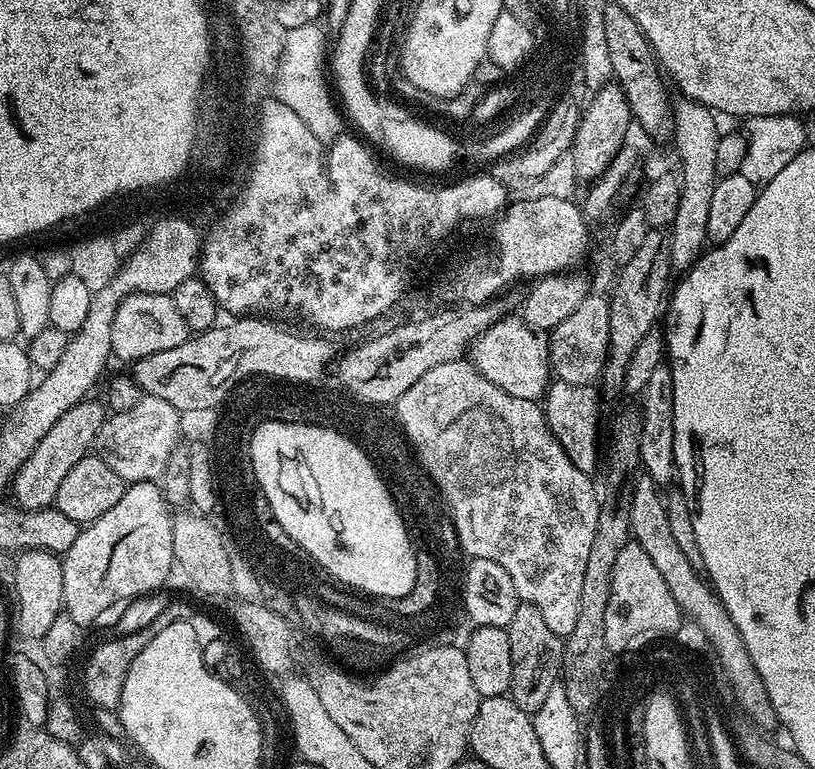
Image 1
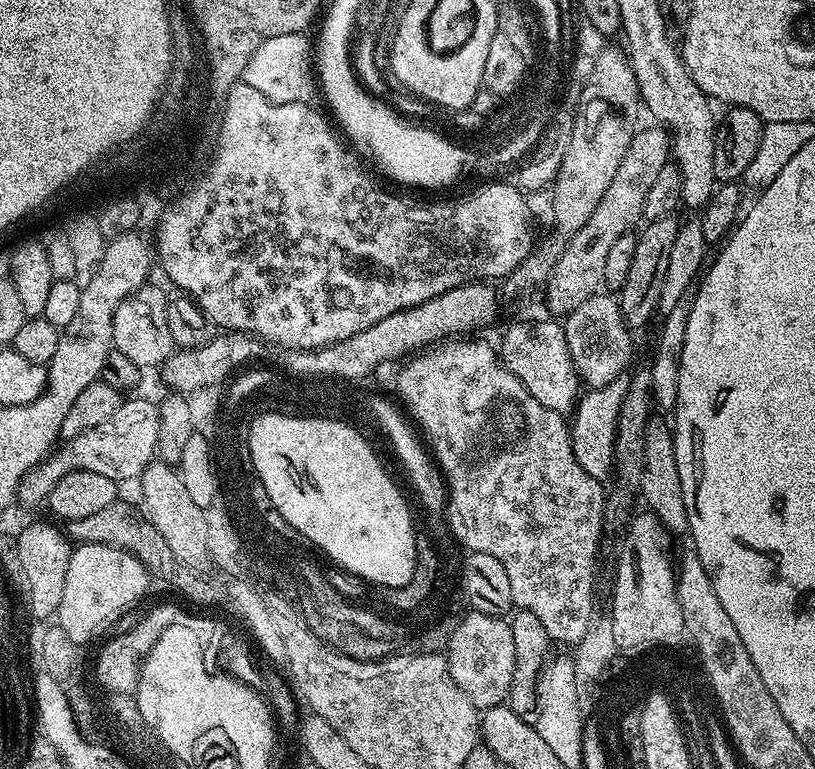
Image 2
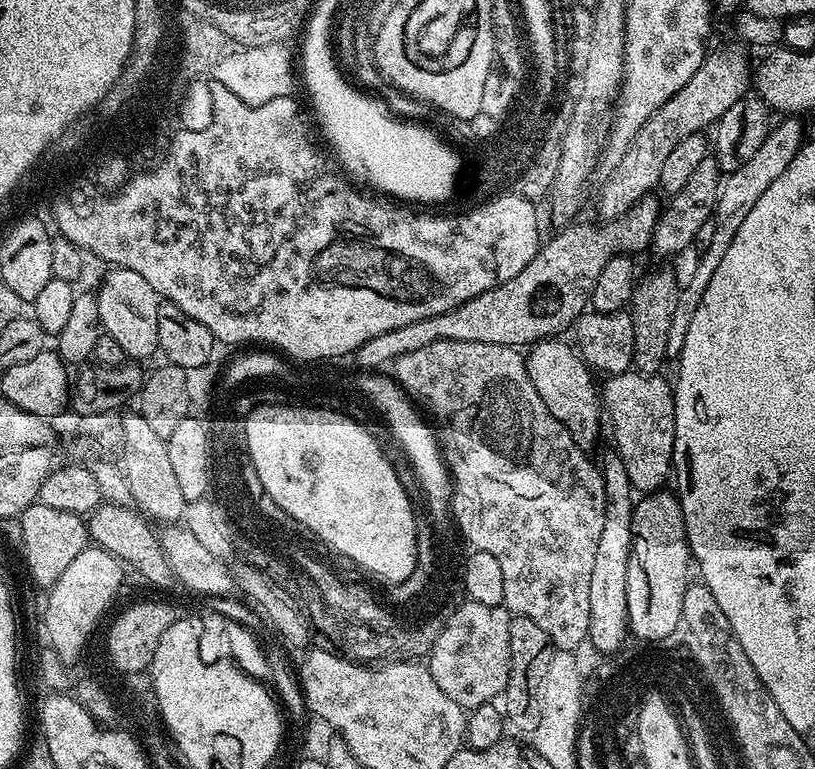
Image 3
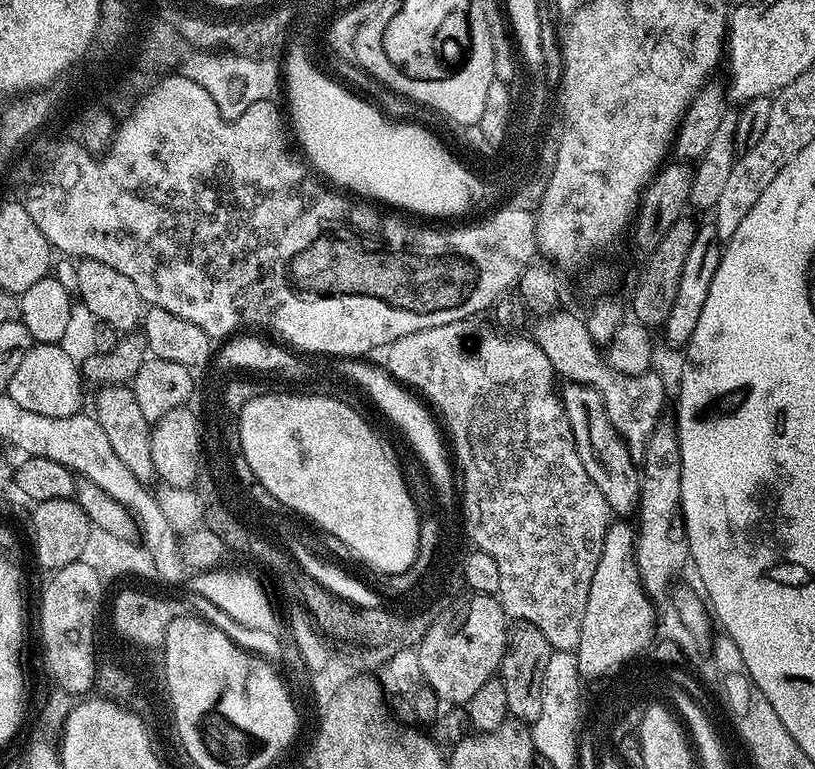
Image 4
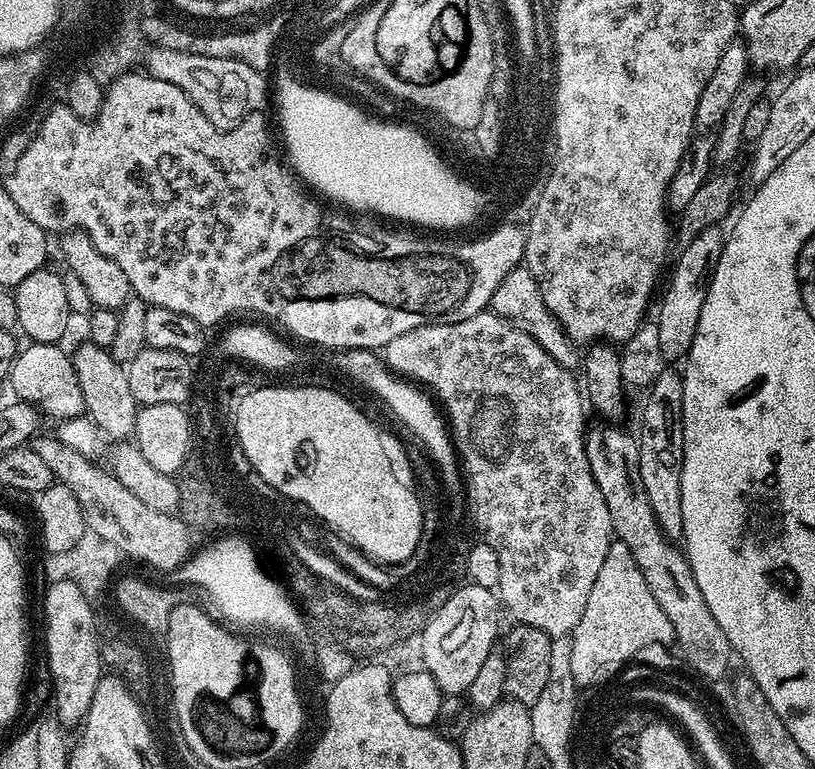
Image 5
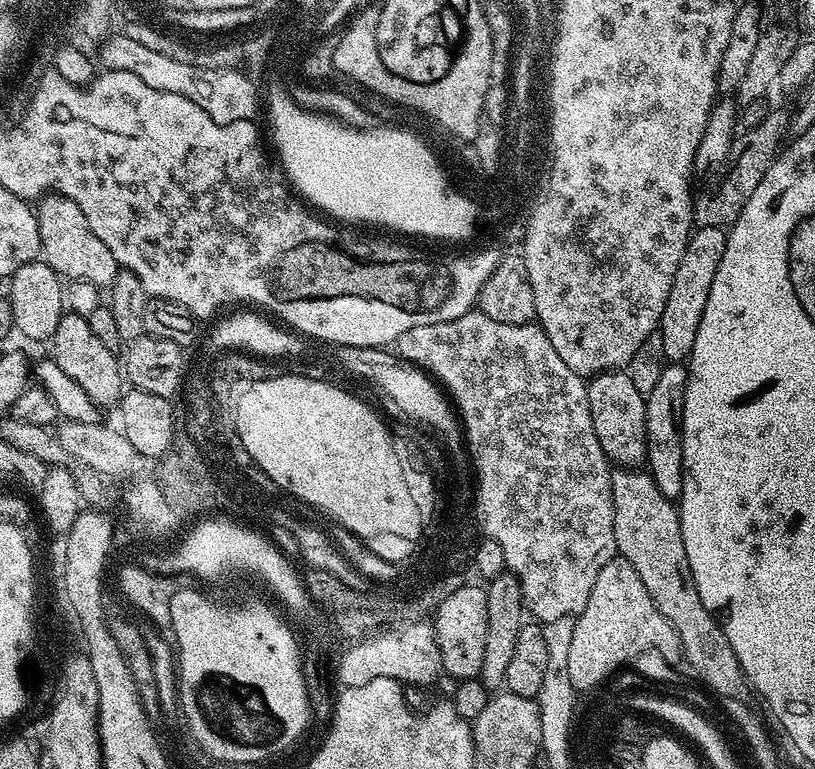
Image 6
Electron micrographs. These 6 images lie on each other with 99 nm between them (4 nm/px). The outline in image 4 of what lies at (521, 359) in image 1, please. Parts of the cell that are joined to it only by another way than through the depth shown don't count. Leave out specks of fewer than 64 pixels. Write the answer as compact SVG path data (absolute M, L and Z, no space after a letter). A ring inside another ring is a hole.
M565 383L559 389L560 400L566 410L566 418L570 422L570 430L574 434L574 446L578 450L578 458L582 458L582 467L590 474L590 482L602 490L613 513L620 518L628 518L640 506L641 469L632 461L633 451L628 443L614 430L614 422L610 422L610 414L606 414L606 406L602 406L602 394L589 384Z

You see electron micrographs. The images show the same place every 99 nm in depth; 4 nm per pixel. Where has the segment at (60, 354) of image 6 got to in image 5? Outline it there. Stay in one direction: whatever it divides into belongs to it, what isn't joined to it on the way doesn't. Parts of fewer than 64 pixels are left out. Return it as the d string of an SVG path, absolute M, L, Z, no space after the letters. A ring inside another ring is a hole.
M91 342L83 343L77 346L76 352L71 353L71 358L74 374L78 374L78 386L82 386L85 413L109 441L127 441L135 430L138 405L134 394L130 394L125 365L114 359L109 349Z

